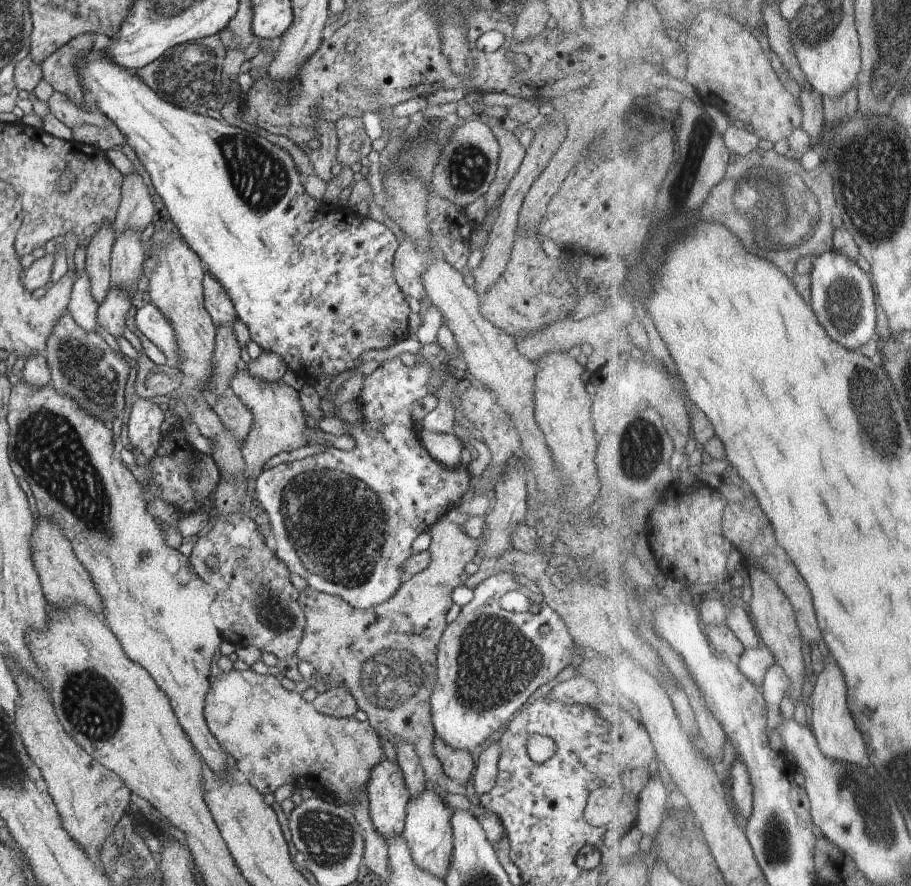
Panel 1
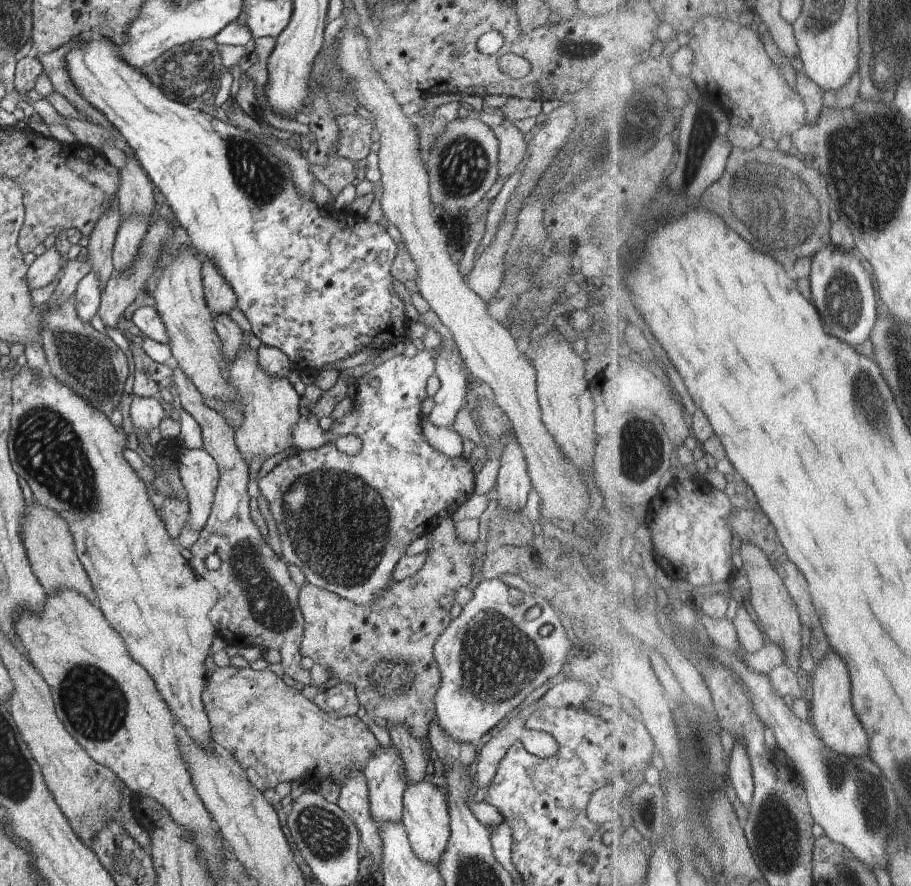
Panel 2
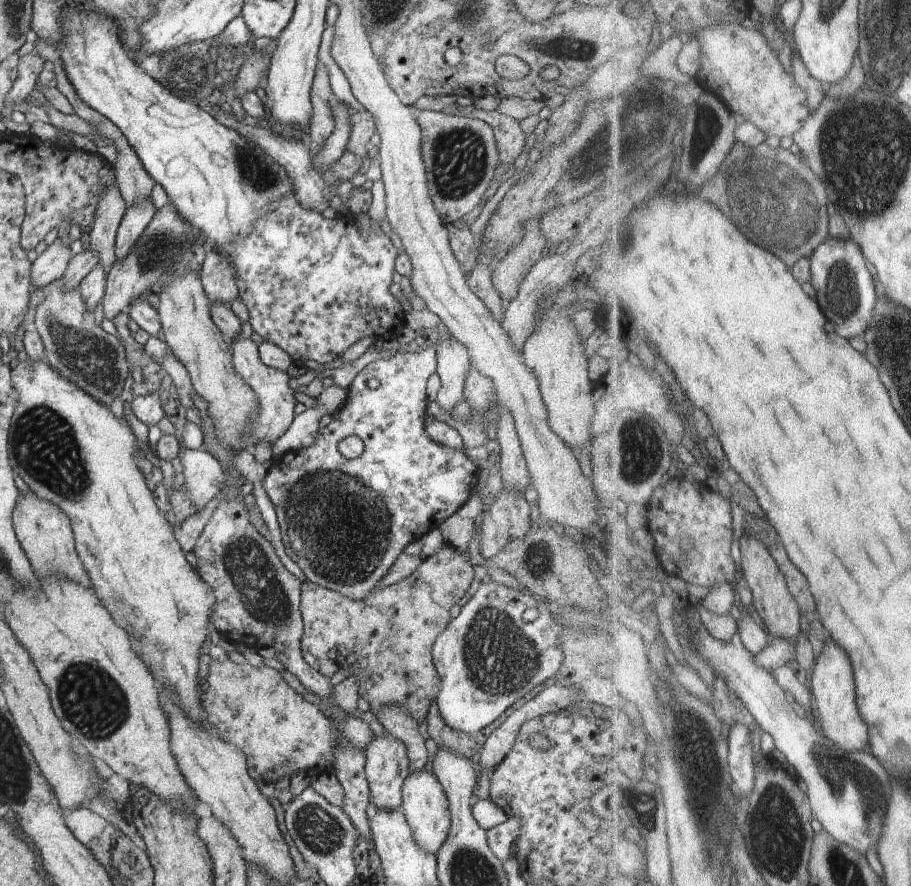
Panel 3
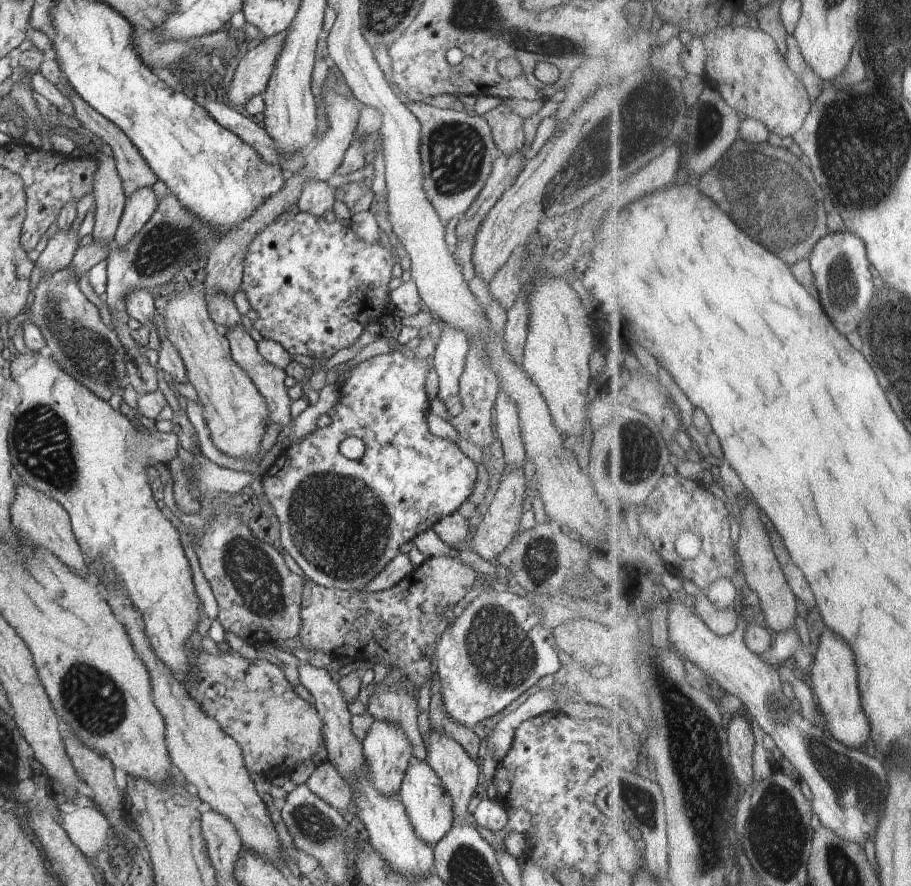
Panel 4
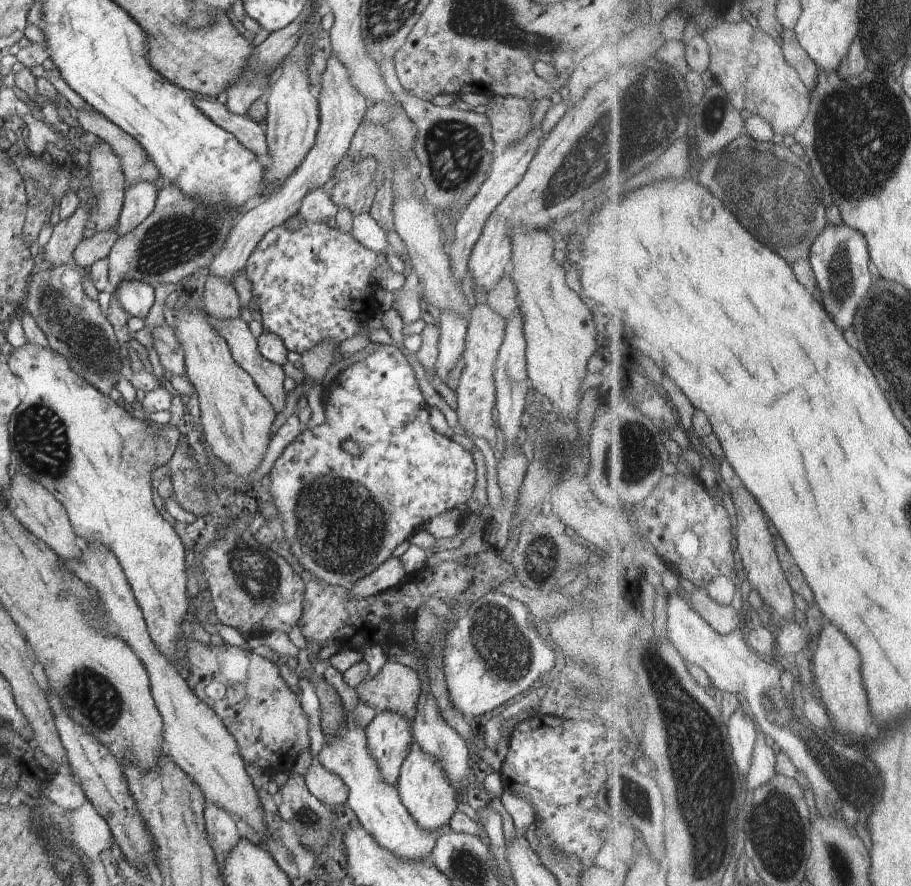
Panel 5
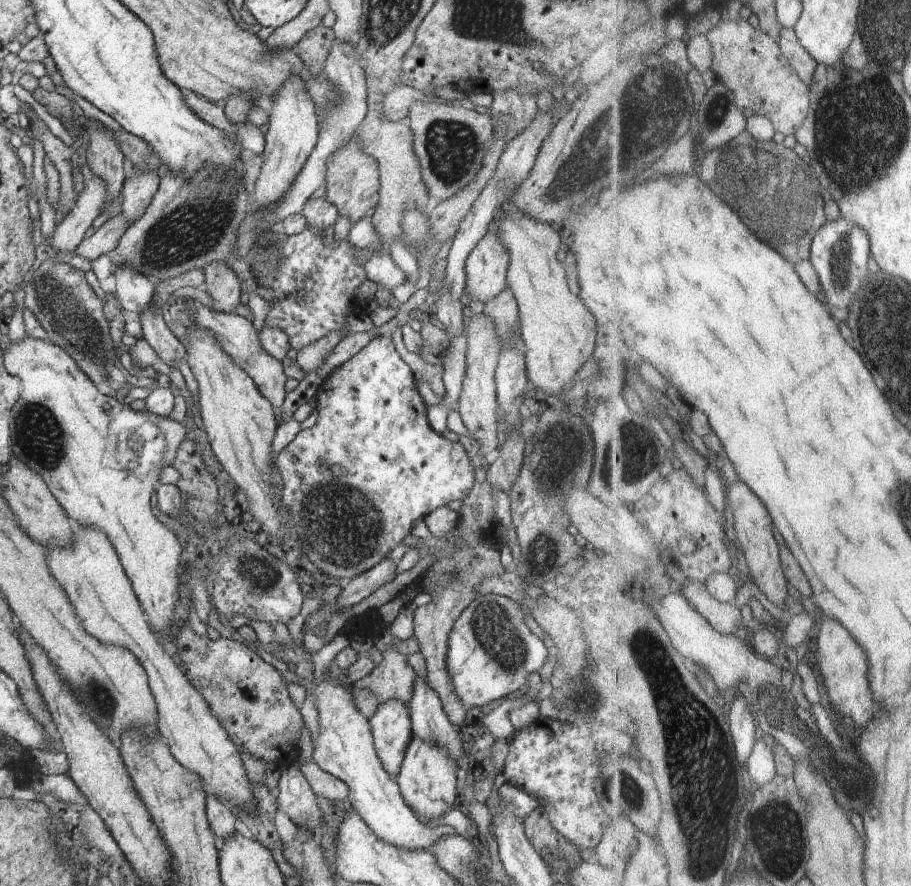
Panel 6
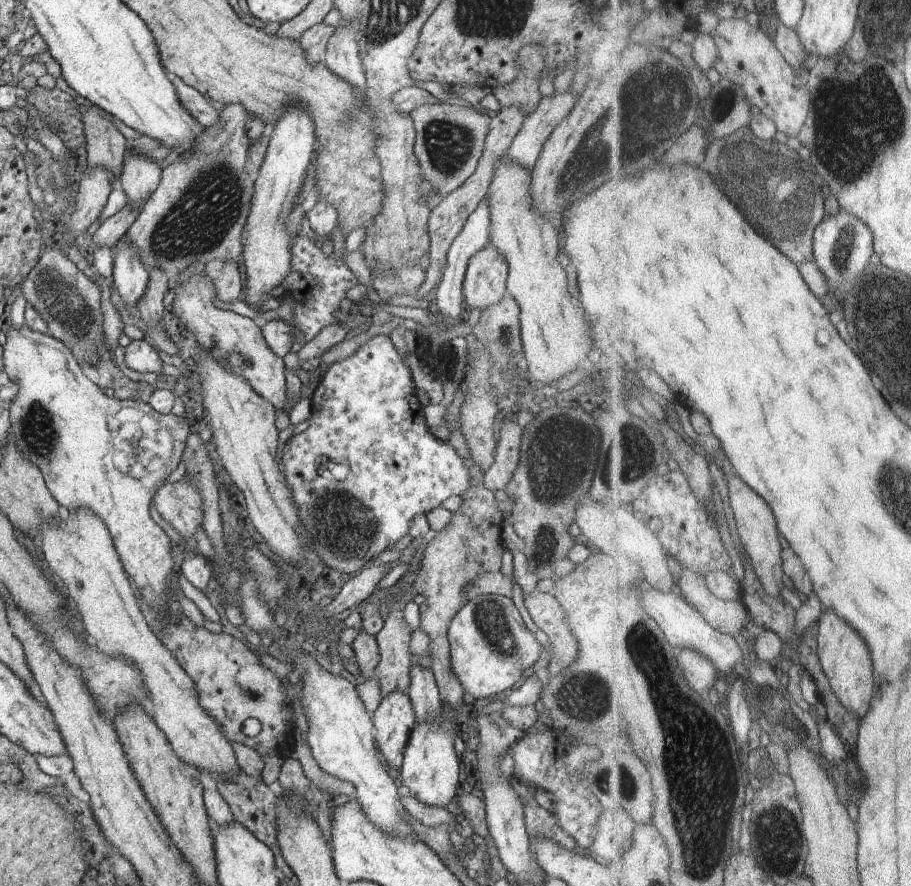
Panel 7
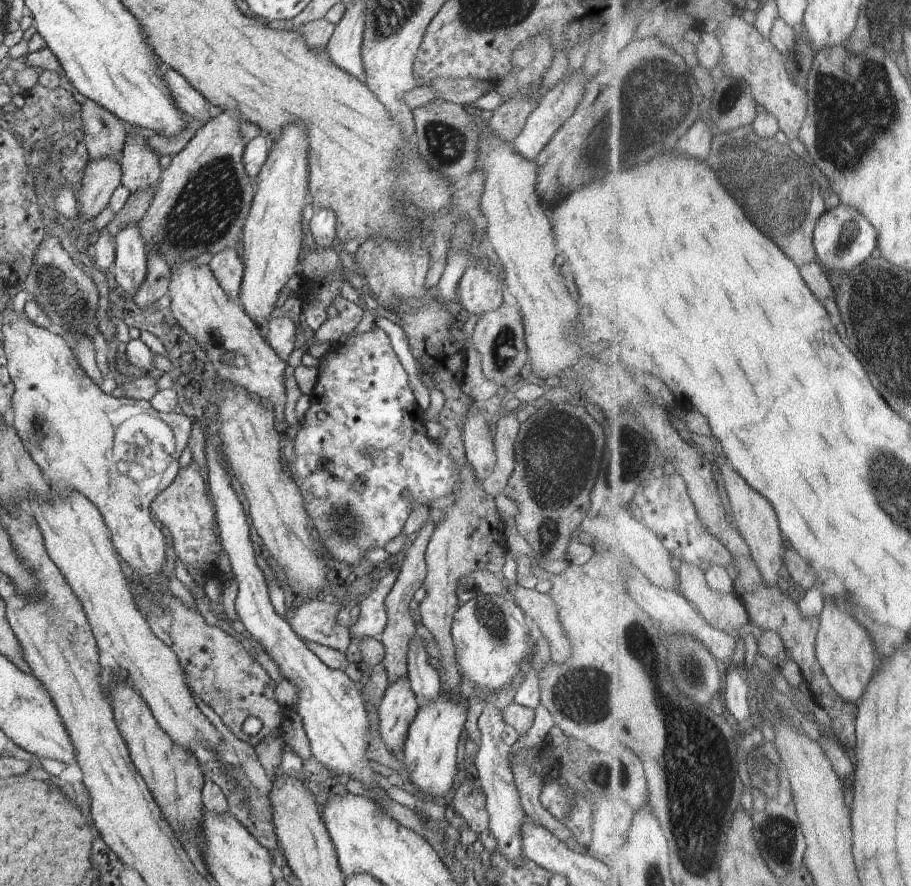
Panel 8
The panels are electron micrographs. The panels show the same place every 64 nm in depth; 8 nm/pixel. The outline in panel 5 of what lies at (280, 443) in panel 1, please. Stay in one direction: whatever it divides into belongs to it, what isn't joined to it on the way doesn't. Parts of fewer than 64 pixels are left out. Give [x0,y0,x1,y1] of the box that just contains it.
[208,315,287,414]

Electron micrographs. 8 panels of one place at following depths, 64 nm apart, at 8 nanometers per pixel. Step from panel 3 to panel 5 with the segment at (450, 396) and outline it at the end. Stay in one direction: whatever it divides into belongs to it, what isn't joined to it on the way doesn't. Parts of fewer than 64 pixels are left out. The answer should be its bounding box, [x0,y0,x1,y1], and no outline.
[435,310,468,384]

